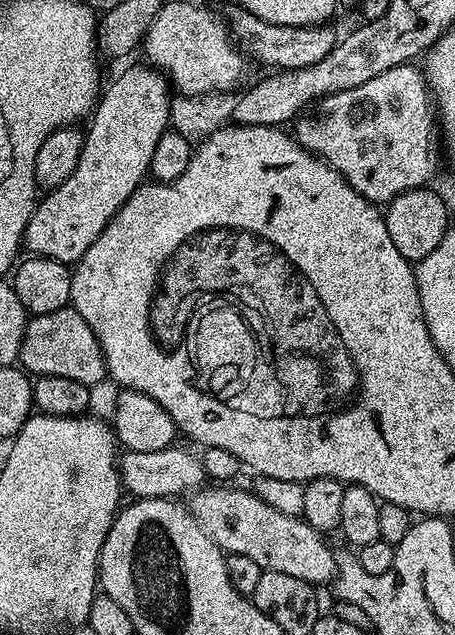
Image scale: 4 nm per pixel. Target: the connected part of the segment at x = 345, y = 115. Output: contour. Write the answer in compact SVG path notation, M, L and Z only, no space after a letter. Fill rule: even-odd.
M413 65L387 69L379 77L371 77L355 89L343 89L341 93L318 99L312 107L297 116L295 138L324 163L331 164L361 196L371 203L387 205L399 193L430 182L437 163L433 160L433 131L435 135L435 107L425 76Z

